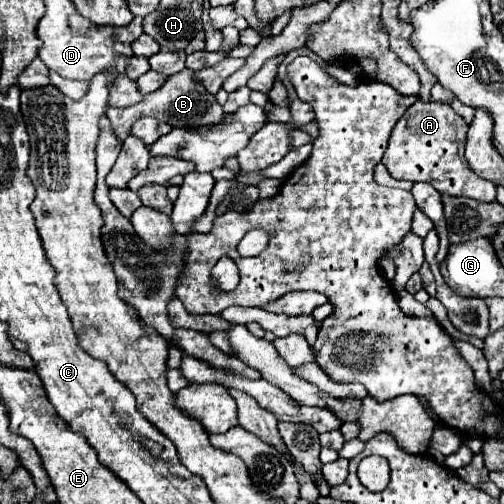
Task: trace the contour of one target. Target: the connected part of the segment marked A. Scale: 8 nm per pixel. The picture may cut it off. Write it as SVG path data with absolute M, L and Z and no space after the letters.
M417 100L395 124L381 162L397 180L427 182L439 194L467 196L479 202L493 202L497 186L489 184L487 180L479 180L479 176L467 166L463 158L463 134L467 132L467 128L469 126L465 124L465 120L459 114L455 114L455 110L449 104Z

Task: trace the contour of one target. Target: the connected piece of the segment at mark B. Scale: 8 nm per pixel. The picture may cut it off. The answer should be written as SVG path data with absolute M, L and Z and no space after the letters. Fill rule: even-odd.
M181 70L173 76L167 78L167 82L153 94L147 94L143 98L143 102L135 104L135 106L129 106L129 108L107 108L107 118L111 120L111 128L115 132L115 136L119 140L125 140L129 136L129 130L131 130L131 124L135 120L139 120L141 116L153 116L157 120L163 120L167 122L169 126L177 126L177 128L199 128L199 126L211 126L211 124L217 124L221 118L223 118L223 110L221 106L217 104L215 96L211 96L203 84L195 82L193 80L193 72L191 70Z

